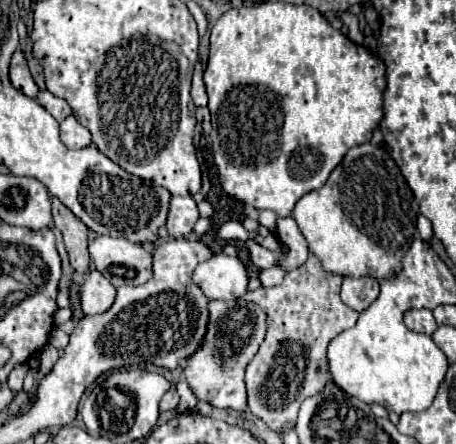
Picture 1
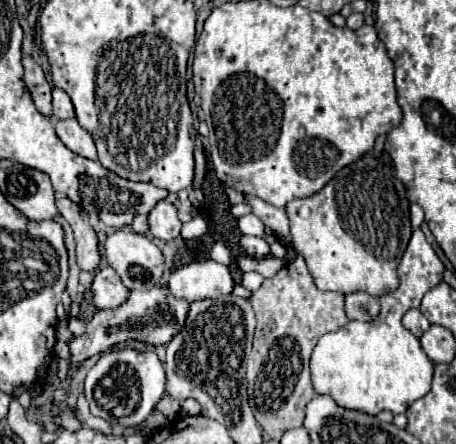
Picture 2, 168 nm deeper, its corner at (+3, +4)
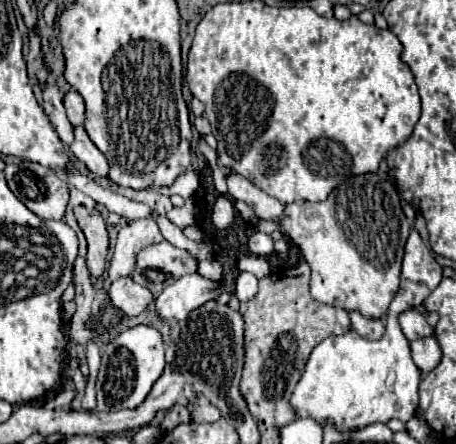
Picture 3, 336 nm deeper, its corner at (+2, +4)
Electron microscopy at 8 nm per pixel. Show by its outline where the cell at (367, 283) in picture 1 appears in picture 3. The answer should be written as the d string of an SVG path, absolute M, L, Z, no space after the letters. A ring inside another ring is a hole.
M351 311L349 313L351 317L351 329L357 331L361 337L367 337L367 339L379 339L385 331L385 325L381 319L371 319L371 317L365 317L361 315L359 311Z

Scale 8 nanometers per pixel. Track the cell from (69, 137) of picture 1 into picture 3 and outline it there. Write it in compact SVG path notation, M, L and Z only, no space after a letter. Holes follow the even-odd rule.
M79 125L75 127L75 141L71 143L71 153L97 177L107 177L109 171L109 163L105 159L105 155L93 145L93 141L89 139L89 135L85 133L85 129Z

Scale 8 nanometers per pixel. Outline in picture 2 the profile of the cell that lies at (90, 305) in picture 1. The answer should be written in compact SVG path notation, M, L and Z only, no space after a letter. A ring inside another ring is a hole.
M106 267L96 273L92 283L92 293L96 309L114 309L126 303L130 289L122 283L120 275L112 267Z

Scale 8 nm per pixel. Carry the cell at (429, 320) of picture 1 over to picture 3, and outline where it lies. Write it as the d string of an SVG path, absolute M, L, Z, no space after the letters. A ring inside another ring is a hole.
M415 309L401 313L399 323L401 323L401 329L403 329L403 333L409 341L415 341L419 337L427 337L427 335L433 333L433 329L425 321L425 315L415 311Z

